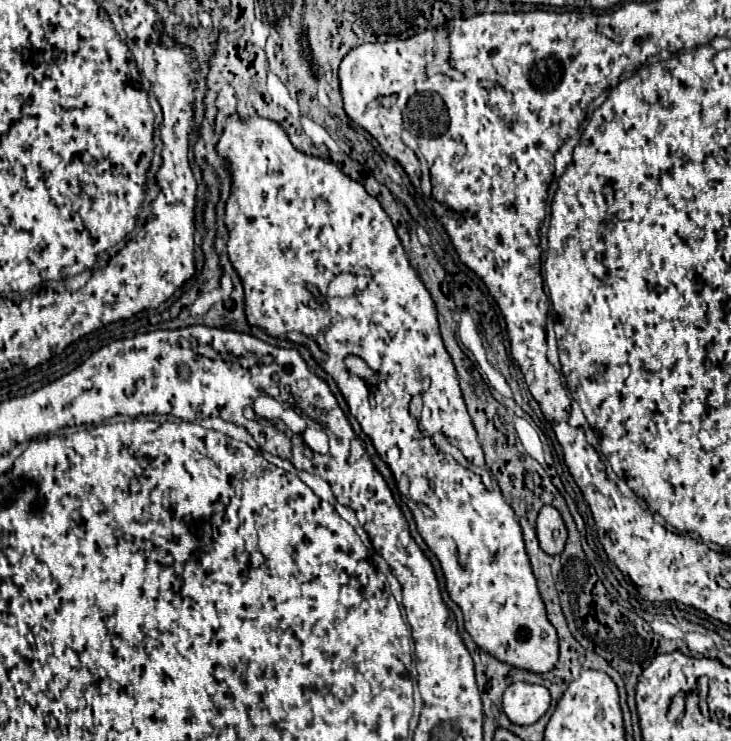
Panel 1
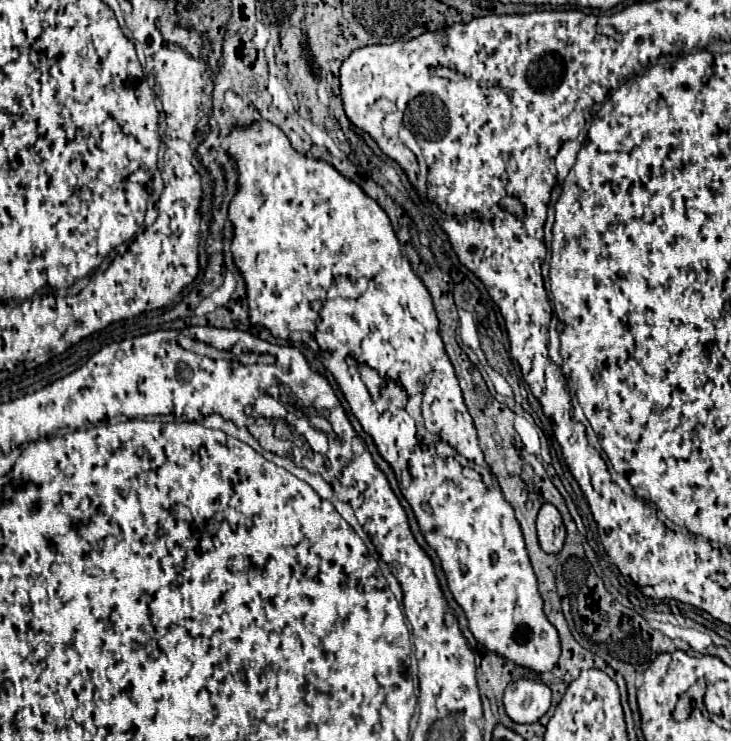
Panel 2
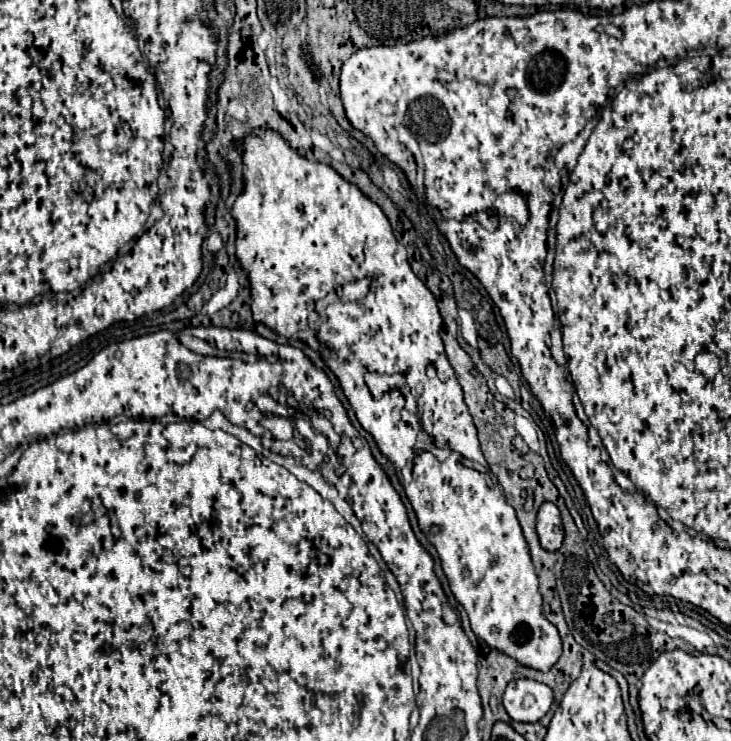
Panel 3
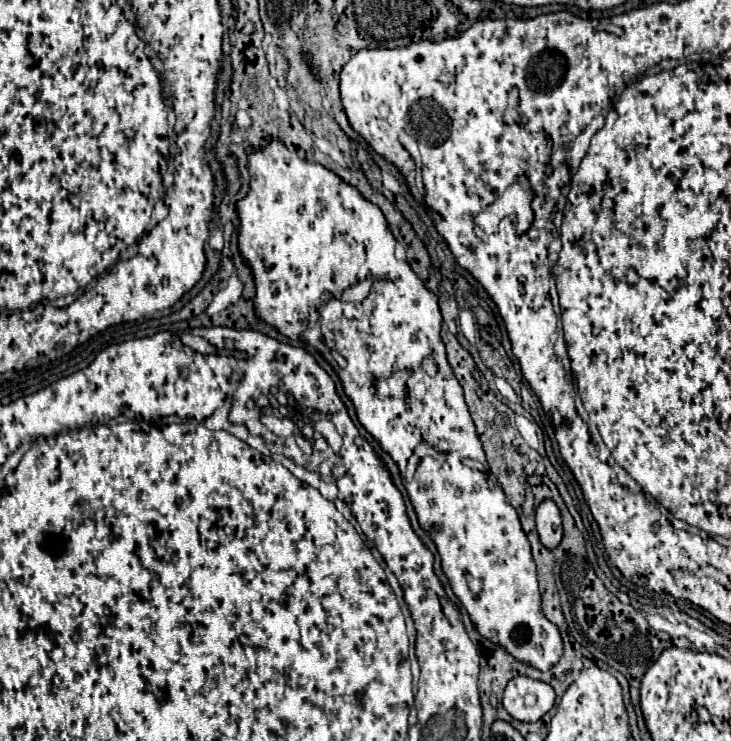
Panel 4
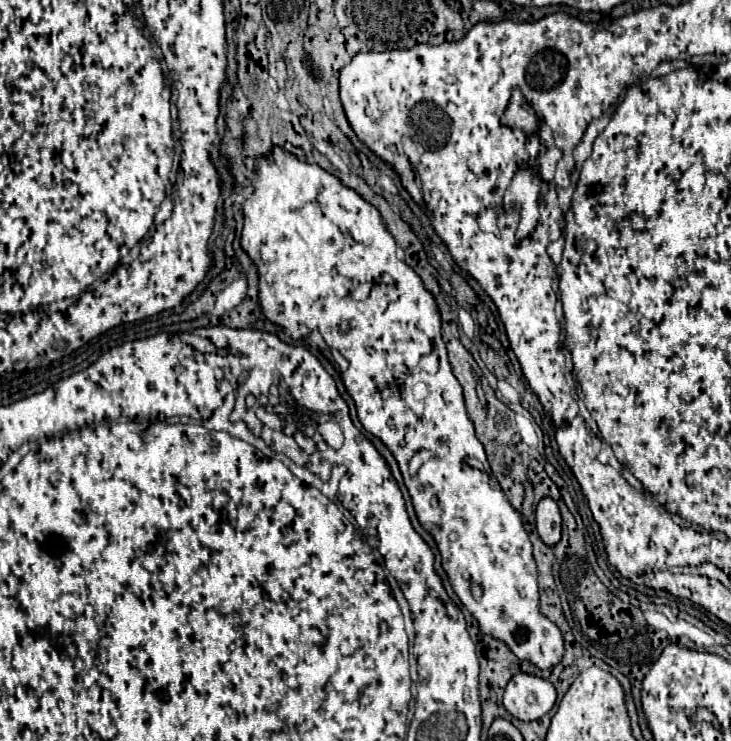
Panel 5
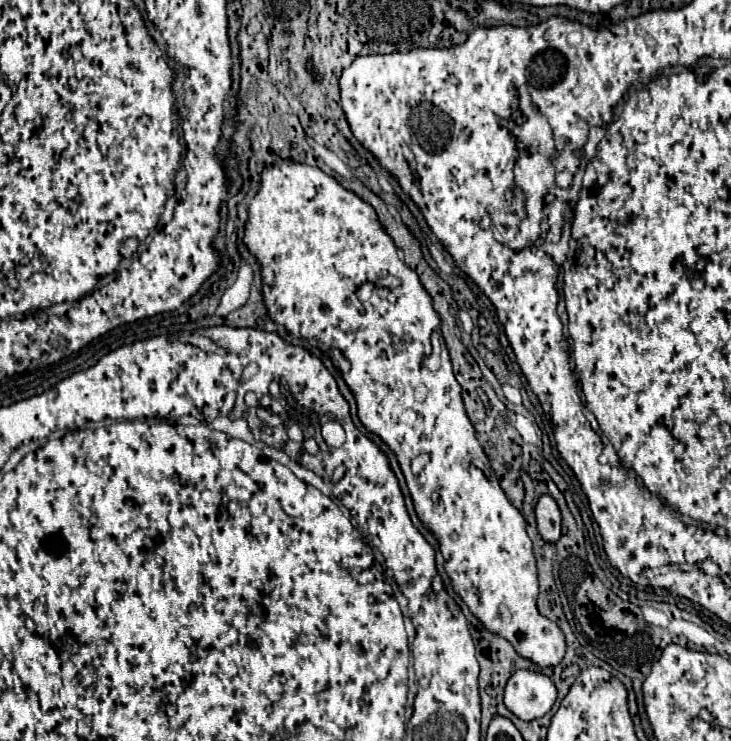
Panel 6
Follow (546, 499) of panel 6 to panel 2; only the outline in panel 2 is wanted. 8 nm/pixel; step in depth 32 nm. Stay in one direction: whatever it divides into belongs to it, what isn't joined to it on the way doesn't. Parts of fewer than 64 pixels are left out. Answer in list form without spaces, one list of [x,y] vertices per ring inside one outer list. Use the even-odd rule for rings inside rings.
[[[544,504],[540,508],[538,518],[536,518],[536,530],[538,530],[538,540],[544,552],[558,554],[562,550],[564,540],[566,540],[566,530],[556,506]]]

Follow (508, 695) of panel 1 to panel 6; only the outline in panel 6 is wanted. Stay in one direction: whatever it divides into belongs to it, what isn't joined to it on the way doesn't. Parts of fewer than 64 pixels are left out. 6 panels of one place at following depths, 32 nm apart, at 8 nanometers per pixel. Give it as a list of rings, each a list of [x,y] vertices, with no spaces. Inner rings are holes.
[[[518,670],[504,688],[506,708],[520,720],[542,718],[556,702],[556,688],[548,676]]]

